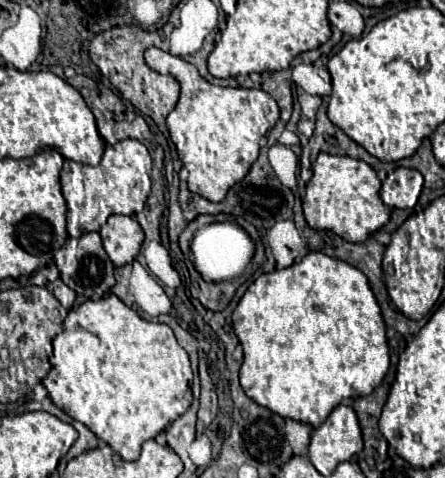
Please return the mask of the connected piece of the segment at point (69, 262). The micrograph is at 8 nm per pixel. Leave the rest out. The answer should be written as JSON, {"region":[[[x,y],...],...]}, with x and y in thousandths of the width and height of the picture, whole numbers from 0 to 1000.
{"region":[[[202,485],[202,490],[189,490],[180,498],[153,498],[148,510],[135,523],[126,523],[121,548],[126,548],[130,565],[135,565],[139,590],[148,598],[157,598],[171,615],[184,615],[193,623],[234,619],[261,594],[261,586],[256,586],[256,552],[238,536],[220,485]]]}

